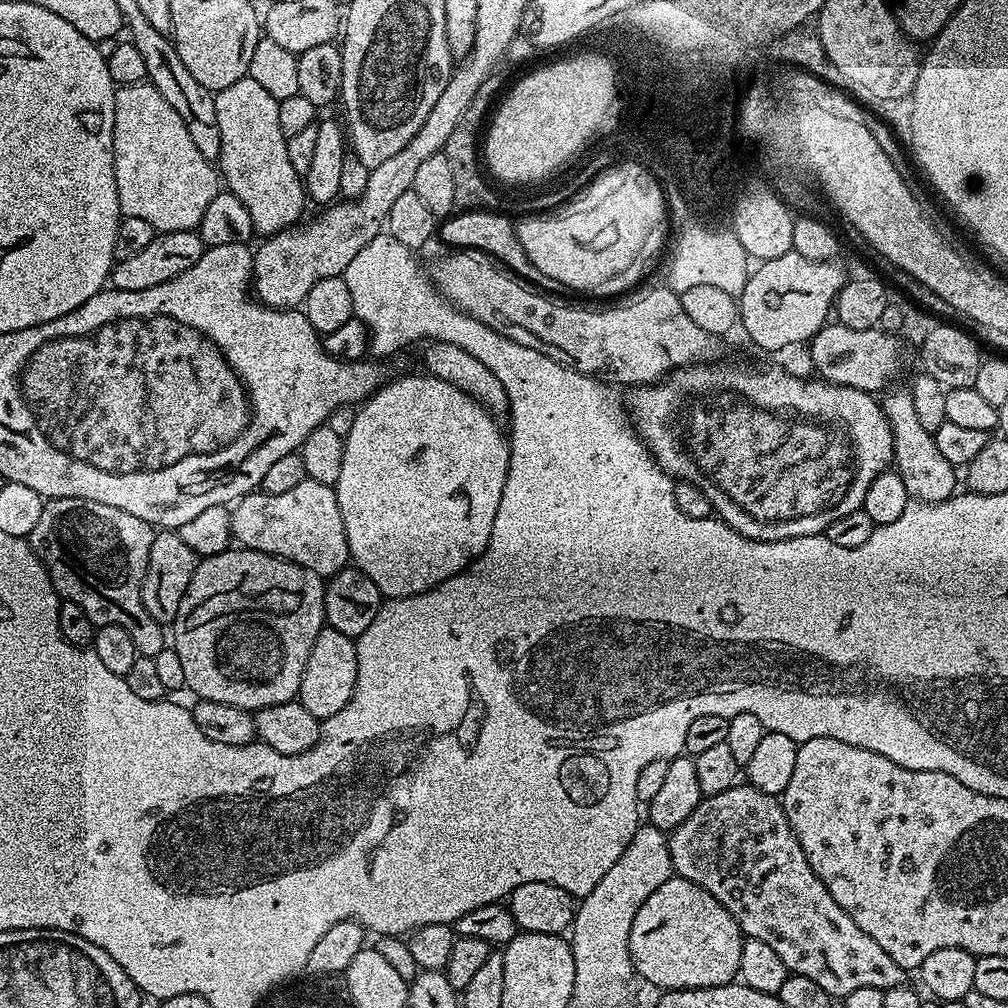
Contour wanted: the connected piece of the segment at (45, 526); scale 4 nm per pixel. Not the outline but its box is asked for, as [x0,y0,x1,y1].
[26,498,166,657]

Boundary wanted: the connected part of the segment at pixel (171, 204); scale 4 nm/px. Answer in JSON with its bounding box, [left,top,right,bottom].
[114,83,219,233]

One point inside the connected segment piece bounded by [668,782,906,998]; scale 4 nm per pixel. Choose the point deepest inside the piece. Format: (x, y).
(739, 846)

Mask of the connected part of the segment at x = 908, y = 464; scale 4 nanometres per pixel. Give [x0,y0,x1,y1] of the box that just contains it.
[882,388,958,502]

